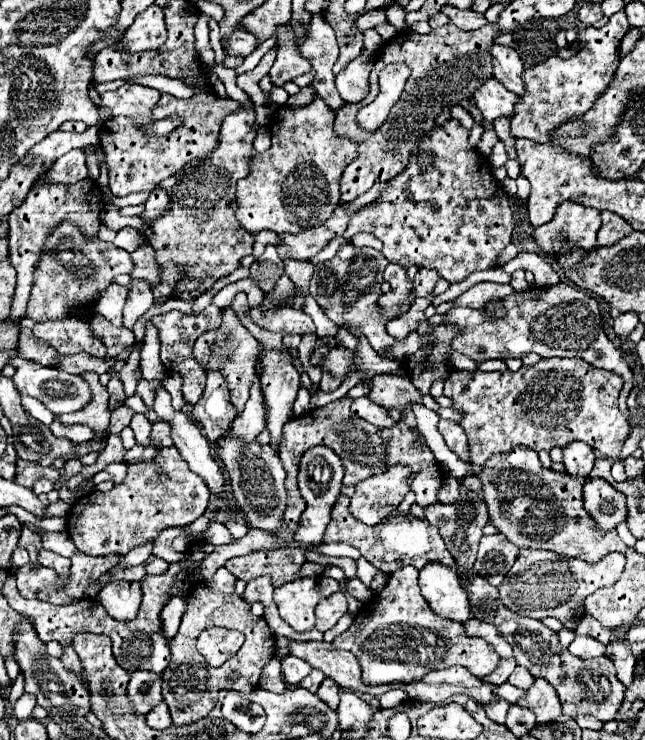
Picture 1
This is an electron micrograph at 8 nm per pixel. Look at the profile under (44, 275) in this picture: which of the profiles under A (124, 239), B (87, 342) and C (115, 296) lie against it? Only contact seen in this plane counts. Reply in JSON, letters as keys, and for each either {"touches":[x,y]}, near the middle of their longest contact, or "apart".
{"A":{"touches":[121,248]},"B":{"touches":[88,325]},"C":{"touches":[98,311]}}

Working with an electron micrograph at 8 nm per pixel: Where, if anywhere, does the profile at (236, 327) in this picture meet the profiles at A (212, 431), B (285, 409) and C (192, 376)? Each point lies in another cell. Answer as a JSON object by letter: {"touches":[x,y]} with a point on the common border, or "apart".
{"A":{"touches":[226,385]},"B":{"touches":[257,355]},"C":{"touches":[203,334]}}

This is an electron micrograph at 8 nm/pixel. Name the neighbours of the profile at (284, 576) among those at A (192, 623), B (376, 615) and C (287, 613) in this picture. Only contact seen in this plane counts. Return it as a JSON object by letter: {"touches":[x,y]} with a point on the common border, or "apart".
{"A":{"touches":[230,572]},"B":"apart","C":{"touches":[287,581]}}

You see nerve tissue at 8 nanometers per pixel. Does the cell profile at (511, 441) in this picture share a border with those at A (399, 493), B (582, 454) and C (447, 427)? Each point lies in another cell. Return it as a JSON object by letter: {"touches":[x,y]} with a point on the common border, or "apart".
{"A":"apart","B":{"touches":[581,442]},"C":{"touches":[467,440]}}

